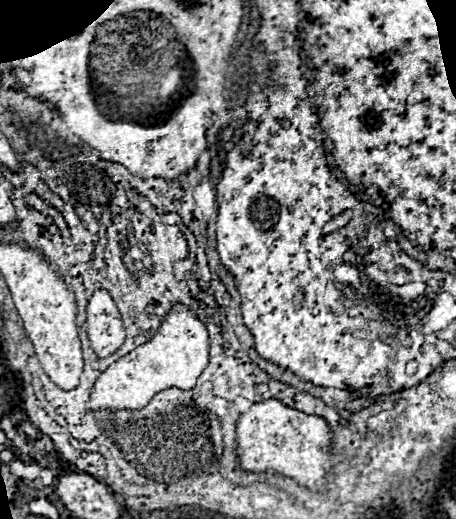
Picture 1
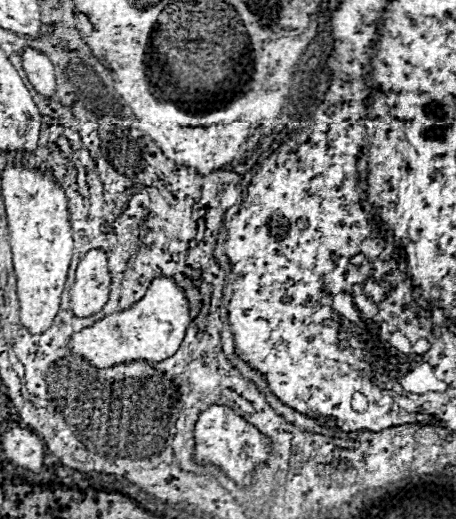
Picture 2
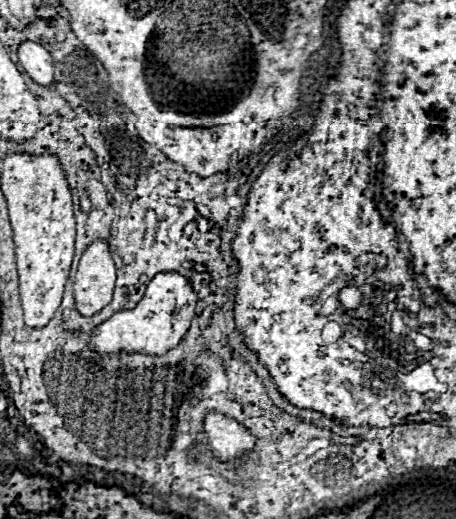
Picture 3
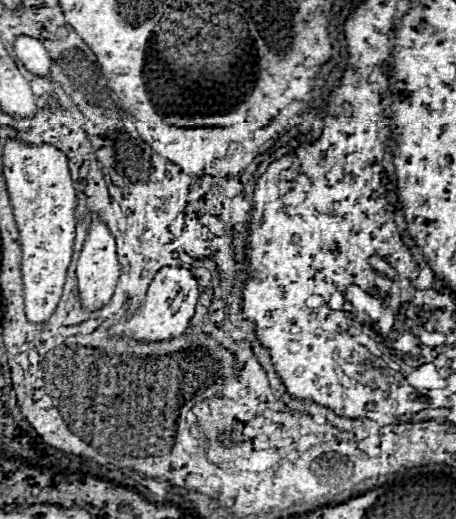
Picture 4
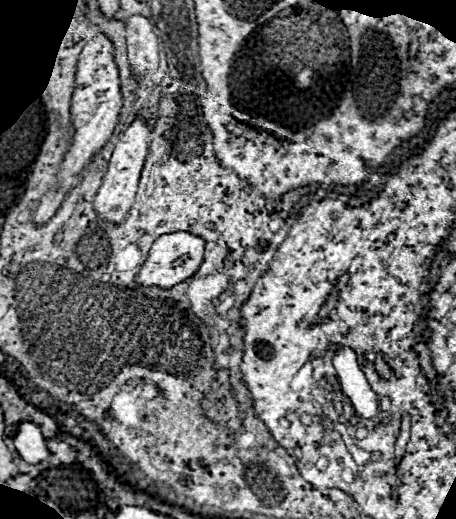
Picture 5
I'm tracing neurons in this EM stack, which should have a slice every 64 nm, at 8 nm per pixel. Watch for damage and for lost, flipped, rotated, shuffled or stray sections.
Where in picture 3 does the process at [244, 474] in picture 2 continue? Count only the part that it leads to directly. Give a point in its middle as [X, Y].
[227, 438]

